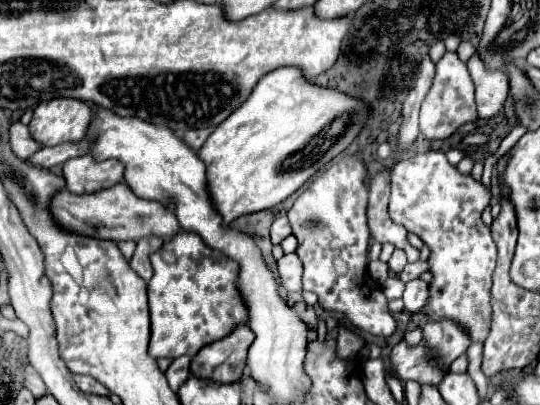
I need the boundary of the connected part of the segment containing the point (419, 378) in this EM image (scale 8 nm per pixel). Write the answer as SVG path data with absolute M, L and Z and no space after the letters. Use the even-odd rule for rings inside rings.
M399 342L391 354L389 354L389 370L393 376L397 376L401 382L421 382L423 384L439 384L445 376L435 364L431 366L431 360L425 358L423 342L417 348L407 348L405 342Z

